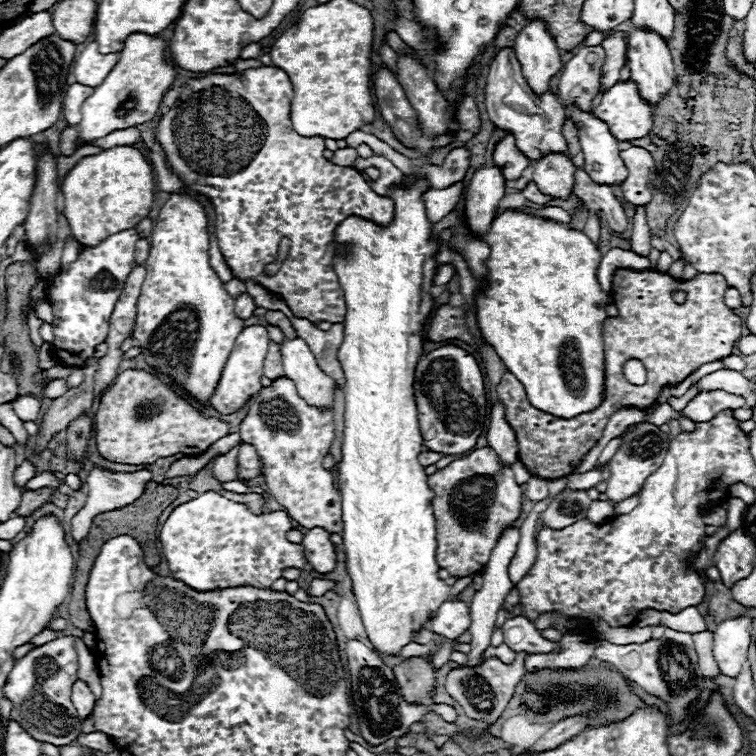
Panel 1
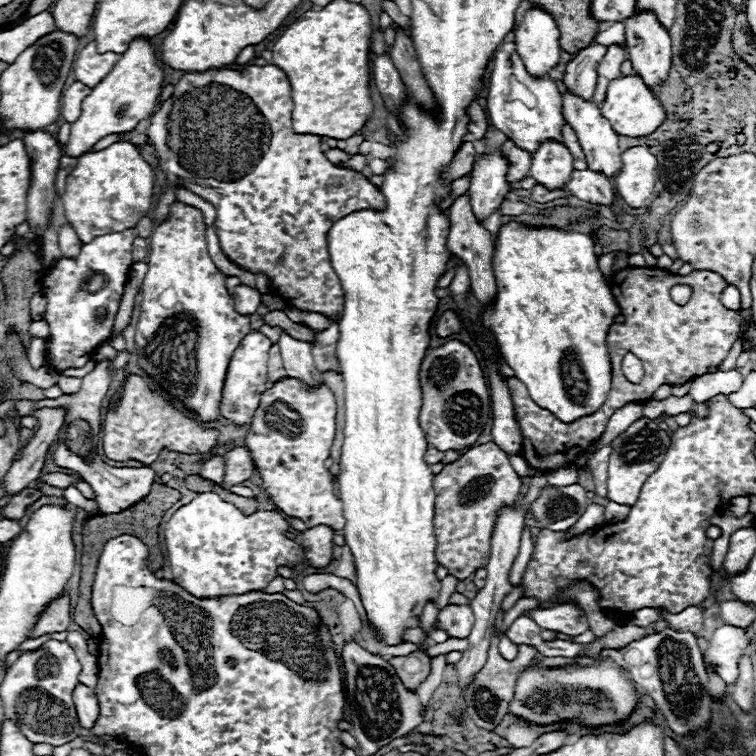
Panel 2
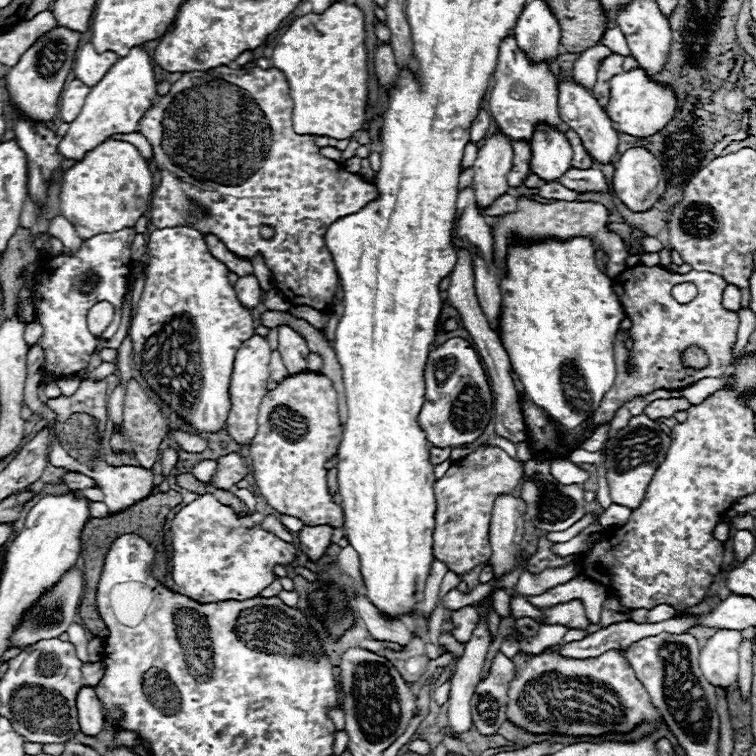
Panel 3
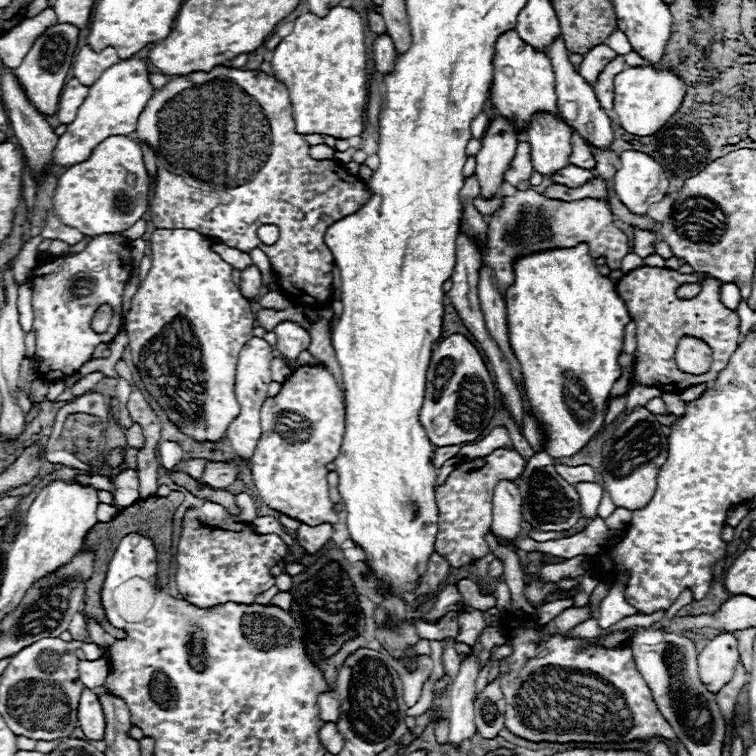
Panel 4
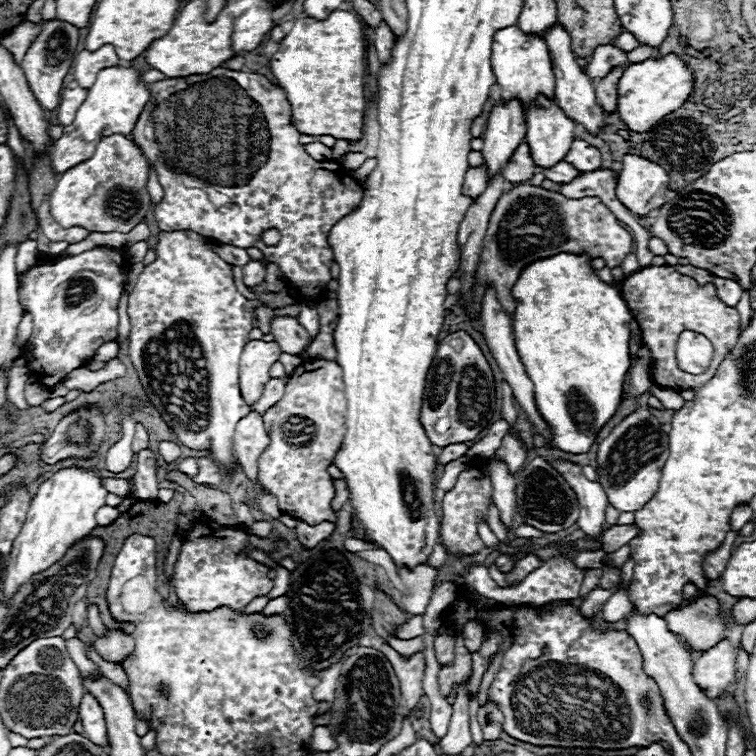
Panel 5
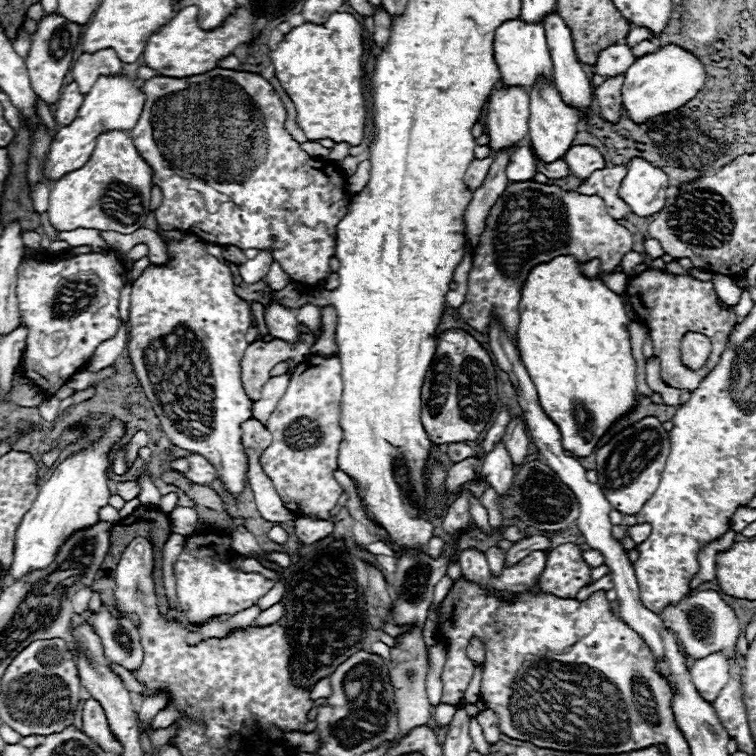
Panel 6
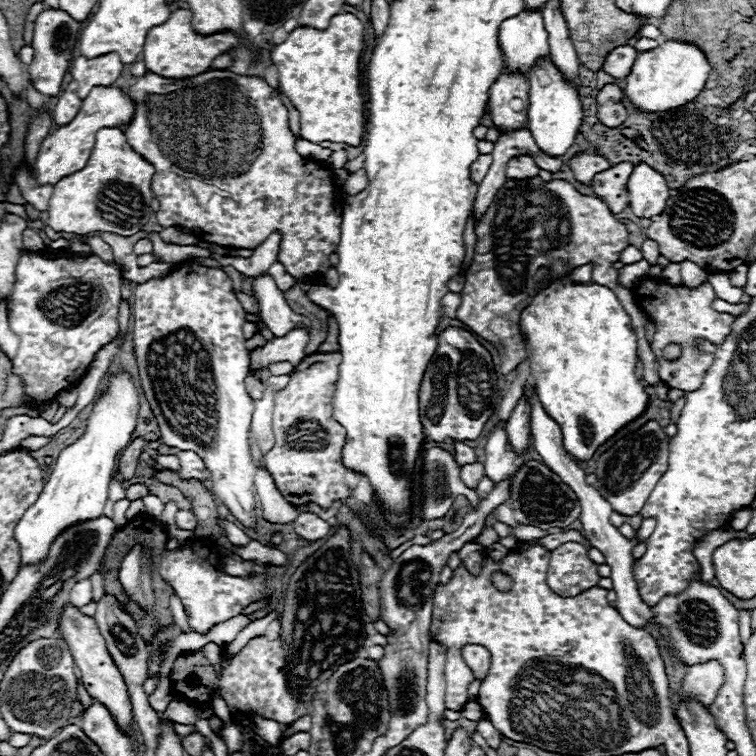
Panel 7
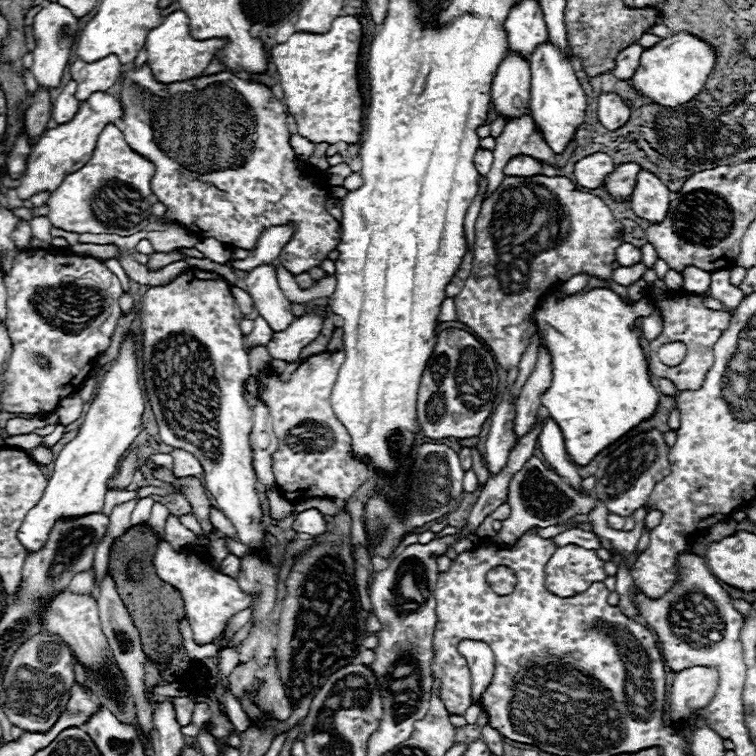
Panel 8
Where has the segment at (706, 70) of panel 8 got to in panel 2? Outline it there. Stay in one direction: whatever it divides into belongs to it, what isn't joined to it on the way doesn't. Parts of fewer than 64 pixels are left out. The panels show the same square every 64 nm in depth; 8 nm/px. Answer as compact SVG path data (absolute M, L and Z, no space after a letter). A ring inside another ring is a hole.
M638 74L614 78L608 86L606 100L600 106L600 112L602 116L606 116L606 120L610 120L612 128L620 136L632 136L632 138L652 134L666 120L666 110L662 102L654 96L654 92L644 84L644 80Z

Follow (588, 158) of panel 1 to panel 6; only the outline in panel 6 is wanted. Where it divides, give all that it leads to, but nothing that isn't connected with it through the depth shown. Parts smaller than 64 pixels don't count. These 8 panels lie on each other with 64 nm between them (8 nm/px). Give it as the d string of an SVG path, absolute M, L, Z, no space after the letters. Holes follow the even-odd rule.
M552 12L544 18L544 28L554 66L554 82L558 84L562 96L566 96L570 104L574 104L574 108L584 110L586 106L590 106L592 90L576 56L572 32L558 12Z

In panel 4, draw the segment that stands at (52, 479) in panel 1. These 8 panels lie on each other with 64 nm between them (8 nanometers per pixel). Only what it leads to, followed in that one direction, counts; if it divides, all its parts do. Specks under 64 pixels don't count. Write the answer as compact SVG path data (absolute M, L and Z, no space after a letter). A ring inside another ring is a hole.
M76 476L76 480L82 480L82 484L90 484L98 490L106 490L106 492L114 490L114 482L106 476Z

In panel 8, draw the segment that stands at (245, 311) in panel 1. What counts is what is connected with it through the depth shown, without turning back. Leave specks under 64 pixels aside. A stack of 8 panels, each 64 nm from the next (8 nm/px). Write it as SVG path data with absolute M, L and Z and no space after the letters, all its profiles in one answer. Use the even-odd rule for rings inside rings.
M282 224L282 226L272 226L266 232L262 232L262 236L258 238L258 242L248 250L248 256L244 260L230 260L228 264L248 272L250 268L256 268L258 264L270 264L274 262L282 248L290 242L290 238L294 236L296 228L290 224Z

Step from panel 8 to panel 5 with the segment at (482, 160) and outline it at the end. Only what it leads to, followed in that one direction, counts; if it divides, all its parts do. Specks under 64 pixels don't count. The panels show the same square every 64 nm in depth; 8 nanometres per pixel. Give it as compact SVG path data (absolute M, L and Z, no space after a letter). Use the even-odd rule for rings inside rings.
M484 164L468 168L462 192L466 192L466 196L474 198L474 196L478 196L478 192L482 192L486 188L486 180L488 180L488 170Z

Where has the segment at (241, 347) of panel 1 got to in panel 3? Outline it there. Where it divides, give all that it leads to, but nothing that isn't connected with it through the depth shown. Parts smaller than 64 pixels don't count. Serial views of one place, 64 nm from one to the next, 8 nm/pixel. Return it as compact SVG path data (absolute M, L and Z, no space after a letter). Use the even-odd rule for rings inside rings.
M254 334L250 340L246 340L246 344L242 344L242 348L236 352L236 360L234 360L234 372L232 372L232 380L230 380L230 398L232 398L232 412L230 416L236 416L236 442L252 442L252 438L256 436L258 424L258 406L260 400L266 396L268 388L266 384L270 382L270 374L268 374L268 364L270 364L270 346L268 340L264 336Z

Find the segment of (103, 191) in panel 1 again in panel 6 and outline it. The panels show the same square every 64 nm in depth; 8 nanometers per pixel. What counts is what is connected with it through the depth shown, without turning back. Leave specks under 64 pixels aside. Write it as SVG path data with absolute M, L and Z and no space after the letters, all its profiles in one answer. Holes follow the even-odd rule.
M110 130L96 138L96 148L82 168L68 172L54 182L48 218L58 232L94 228L102 232L112 230L120 234L132 234L138 228L126 228L126 224L142 224L142 216L150 212L150 188L150 164L138 154L126 132ZM106 192L110 192L110 208L114 208L114 212L106 212L106 208L102 208L102 204L106 204Z

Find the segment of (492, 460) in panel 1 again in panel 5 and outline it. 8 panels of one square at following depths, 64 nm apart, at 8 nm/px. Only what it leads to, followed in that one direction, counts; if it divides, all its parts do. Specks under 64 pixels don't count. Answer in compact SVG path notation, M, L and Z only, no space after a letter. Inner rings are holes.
M510 432L504 436L502 446L498 448L496 456L502 458L502 460L508 464L508 468L510 468L512 474L518 472L518 470L526 464L526 448L522 446L522 440L516 438L516 436L510 434ZM482 464L472 466L470 470L462 472L456 486L444 494L440 534L442 534L442 544L446 546L448 552L474 554L480 548L484 548L484 542L478 536L478 520L488 516L490 498L492 498L492 484L490 484L490 478L484 474Z

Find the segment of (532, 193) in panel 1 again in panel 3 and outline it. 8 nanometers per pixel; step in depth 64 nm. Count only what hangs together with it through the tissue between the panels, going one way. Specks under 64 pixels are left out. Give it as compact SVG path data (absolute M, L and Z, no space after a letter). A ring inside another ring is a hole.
M548 182L548 184L540 186L540 194L538 196L546 198L546 200L566 200L566 202L570 202L570 200L578 200L580 192L568 190L566 186L562 186L558 182Z

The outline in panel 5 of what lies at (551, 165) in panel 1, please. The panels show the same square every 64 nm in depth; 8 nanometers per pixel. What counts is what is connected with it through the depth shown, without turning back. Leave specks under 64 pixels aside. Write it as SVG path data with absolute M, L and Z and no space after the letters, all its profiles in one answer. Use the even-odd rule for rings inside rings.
M538 96L526 114L526 144L530 144L534 164L542 168L558 164L570 150L574 126L576 122L564 114L556 100Z

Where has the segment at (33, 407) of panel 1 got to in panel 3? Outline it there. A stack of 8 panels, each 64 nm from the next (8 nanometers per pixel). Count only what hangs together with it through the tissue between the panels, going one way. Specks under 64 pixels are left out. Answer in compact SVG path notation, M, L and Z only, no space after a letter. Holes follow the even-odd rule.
M82 380L76 394L72 394L70 398L60 396L56 400L48 400L46 404L56 412L56 420L58 420L50 448L48 448L50 464L94 478L98 488L106 496L104 504L110 508L110 512L120 512L122 508L128 508L130 504L136 504L138 500L144 500L152 492L152 488L154 488L154 472L152 470L144 470L144 468L136 468L136 466L120 466L120 468L108 466L98 450L102 432L108 422L106 382L104 380L102 382Z

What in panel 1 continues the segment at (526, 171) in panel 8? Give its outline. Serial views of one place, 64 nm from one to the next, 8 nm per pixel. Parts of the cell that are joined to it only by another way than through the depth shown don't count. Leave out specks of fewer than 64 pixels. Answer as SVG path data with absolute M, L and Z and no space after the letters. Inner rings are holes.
M506 134L506 138L502 138L502 140L496 144L494 164L502 166L502 172L504 172L506 180L516 180L516 178L520 178L522 172L528 168L530 160L516 148L514 136Z

